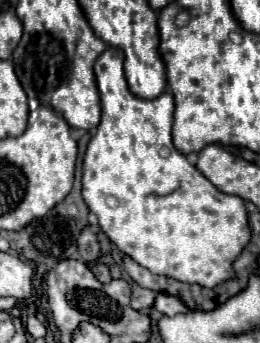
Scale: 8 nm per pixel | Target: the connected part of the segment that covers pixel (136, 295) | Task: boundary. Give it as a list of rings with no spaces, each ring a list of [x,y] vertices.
[[[130,282],[130,288],[132,288],[132,308],[134,310],[148,310],[148,308],[152,308],[154,298],[156,298],[154,290],[142,288],[136,282]]]

